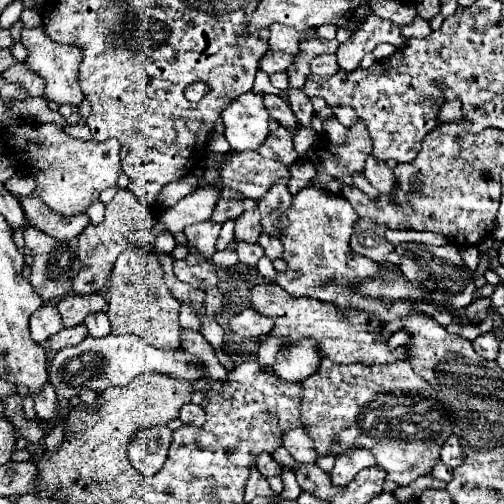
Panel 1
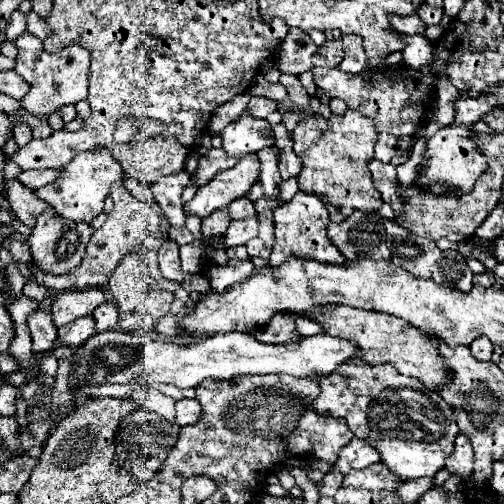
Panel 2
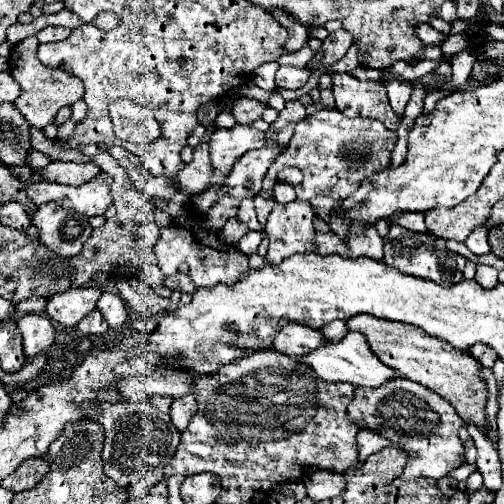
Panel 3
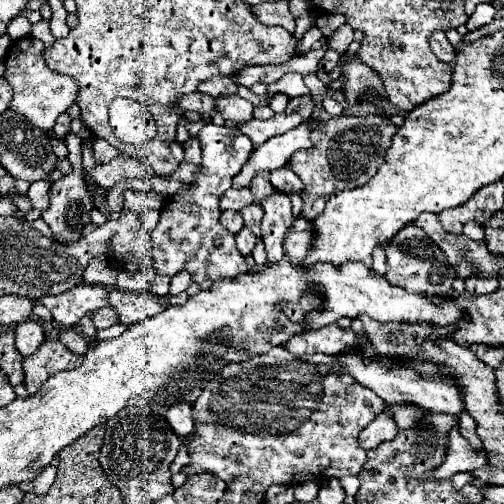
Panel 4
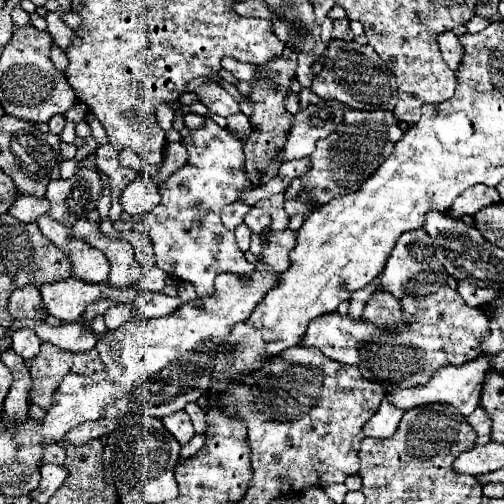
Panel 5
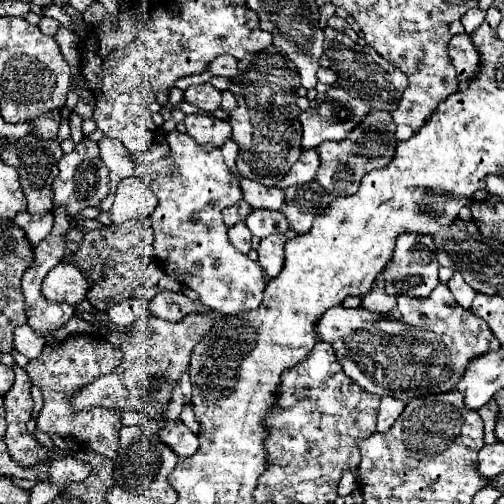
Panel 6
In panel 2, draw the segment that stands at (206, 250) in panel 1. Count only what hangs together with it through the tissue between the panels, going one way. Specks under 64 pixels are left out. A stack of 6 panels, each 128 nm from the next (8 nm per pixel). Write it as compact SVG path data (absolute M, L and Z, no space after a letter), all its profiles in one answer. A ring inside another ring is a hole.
M178 172L164 176L156 184L152 184L154 198L174 228L185 227L186 216L183 213L181 197L184 188L190 183L191 177L188 172ZM226 208L216 210L216 212L212 212L212 216L208 216L208 218L204 218L204 220L202 220L204 236L224 234L224 232L226 232L226 228L228 228L228 224L230 224L230 218L228 218Z

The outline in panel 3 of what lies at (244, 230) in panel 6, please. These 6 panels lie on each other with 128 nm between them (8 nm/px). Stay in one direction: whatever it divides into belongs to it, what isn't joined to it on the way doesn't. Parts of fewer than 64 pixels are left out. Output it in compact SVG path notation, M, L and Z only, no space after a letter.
M248 232L248 234L240 240L238 248L240 248L246 256L250 256L250 254L256 254L260 242L262 242L262 232Z

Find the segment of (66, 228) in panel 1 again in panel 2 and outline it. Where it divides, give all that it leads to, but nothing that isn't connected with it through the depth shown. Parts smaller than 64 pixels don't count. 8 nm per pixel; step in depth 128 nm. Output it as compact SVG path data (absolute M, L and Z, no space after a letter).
M6 180L6 198L14 210L14 214L32 228L36 224L36 218L50 208L44 200L40 200L32 190L22 186L18 180Z

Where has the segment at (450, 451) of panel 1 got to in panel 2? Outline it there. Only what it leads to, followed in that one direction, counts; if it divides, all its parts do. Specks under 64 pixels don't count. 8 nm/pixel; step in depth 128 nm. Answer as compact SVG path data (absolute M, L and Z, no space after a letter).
M458 434L456 436L454 452L452 452L452 456L448 456L444 468L450 474L462 476L464 480L472 474L472 470L474 470L474 466L472 466L472 446L470 446L468 436L464 436L464 434Z

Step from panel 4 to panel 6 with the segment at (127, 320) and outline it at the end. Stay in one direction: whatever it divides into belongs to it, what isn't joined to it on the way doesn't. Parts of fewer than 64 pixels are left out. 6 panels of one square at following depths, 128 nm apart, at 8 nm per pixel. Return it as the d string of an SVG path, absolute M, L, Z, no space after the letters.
M158 292L150 300L150 308L156 318L164 318L170 322L178 322L178 320L182 320L182 316L192 314L192 312L208 312L210 310L208 306L200 304L198 300L190 300L182 292Z

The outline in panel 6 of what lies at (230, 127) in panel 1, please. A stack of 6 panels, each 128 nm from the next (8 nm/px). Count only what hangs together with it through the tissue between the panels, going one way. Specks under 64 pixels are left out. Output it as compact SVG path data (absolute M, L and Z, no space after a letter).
M174 130L166 136L166 140L170 144L170 158L166 160L172 166L170 170L164 168L162 160L154 164L130 164L128 150L120 140L102 138L98 142L100 158L110 170L110 192L100 204L100 210L112 208L120 180L148 172L152 176L152 190L158 198L158 206L150 220L154 228L154 256L162 262L162 270L192 288L200 296L202 304L220 314L238 314L242 310L256 308L256 304L262 302L262 292L266 288L264 272L258 262L236 252L228 240L228 228L222 222L222 210L238 204L244 196L240 192L240 176L230 172L218 148L202 148L202 144L186 132Z

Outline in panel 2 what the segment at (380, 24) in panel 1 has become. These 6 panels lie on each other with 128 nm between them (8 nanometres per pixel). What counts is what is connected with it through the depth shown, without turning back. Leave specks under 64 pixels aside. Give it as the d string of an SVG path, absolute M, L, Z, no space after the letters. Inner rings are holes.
M342 36L342 42L344 42L344 60L340 62L338 68L350 74L360 74L368 70L364 42L360 40L360 36ZM400 36L400 40L404 40L402 56L406 66L420 68L432 62L432 42L426 36Z

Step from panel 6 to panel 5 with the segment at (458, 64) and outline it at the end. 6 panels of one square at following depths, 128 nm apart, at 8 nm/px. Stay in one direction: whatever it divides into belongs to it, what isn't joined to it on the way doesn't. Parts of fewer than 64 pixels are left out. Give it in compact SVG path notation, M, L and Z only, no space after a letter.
M442 32L438 36L438 46L440 46L440 54L444 58L444 62L456 70L460 60L462 60L462 46L458 42L458 36L454 32Z

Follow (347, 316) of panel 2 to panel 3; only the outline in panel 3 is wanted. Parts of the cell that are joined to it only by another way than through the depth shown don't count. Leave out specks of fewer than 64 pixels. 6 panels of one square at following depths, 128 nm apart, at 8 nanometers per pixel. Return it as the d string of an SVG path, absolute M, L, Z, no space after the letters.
M352 316L352 320L346 320L346 324L348 330L360 332L368 338L370 348L372 352L376 352L380 362L388 364L390 368L396 368L400 376L420 382L432 392L436 392L442 400L450 402L464 420L474 422L480 430L486 426L484 406L488 392L480 376L480 364L470 356L470 352L454 350L450 344L428 336L422 328L416 328L412 324L380 320L374 316Z

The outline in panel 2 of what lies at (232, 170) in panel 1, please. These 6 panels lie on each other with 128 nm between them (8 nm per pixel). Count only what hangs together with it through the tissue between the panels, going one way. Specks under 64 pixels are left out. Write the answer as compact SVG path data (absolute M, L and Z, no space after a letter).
M222 148L218 150L210 150L206 156L200 158L200 164L198 164L198 170L196 174L192 176L192 180L196 182L196 186L202 186L206 182L210 182L218 172L224 172L228 168L232 168L238 160L242 160L244 156L236 158L236 156L228 156L228 152L224 152Z

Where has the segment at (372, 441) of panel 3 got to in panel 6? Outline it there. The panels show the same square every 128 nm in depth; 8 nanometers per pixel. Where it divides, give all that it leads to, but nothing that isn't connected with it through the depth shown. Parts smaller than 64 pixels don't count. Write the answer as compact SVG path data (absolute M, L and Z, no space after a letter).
M384 396L382 402L380 402L376 432L386 432L394 424L394 420L400 416L400 412L404 410L404 406L406 406L404 400L396 400L392 396Z

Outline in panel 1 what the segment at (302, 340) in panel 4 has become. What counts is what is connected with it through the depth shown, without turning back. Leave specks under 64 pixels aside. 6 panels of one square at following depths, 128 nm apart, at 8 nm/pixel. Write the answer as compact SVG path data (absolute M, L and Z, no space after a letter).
M244 308L230 318L230 330L242 338L254 338L268 334L274 322L266 316L258 316L252 308Z

